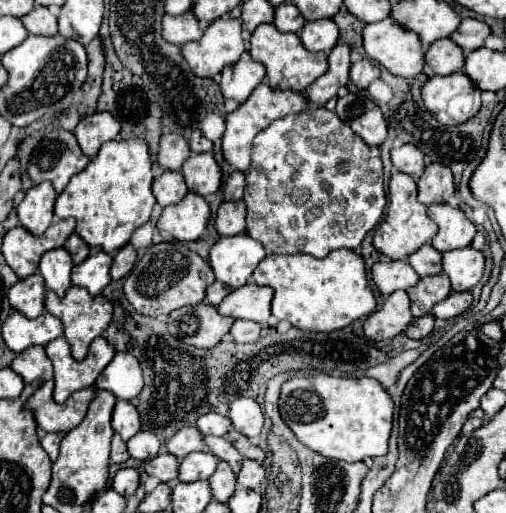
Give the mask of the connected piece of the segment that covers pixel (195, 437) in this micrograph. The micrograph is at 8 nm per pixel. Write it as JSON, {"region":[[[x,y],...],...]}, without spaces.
{"region":[[[187,426],[187,428],[181,428],[173,438],[167,440],[167,450],[169,454],[177,458],[185,458],[189,452],[195,452],[195,450],[205,452],[209,448],[203,442],[203,434],[195,426]]]}

